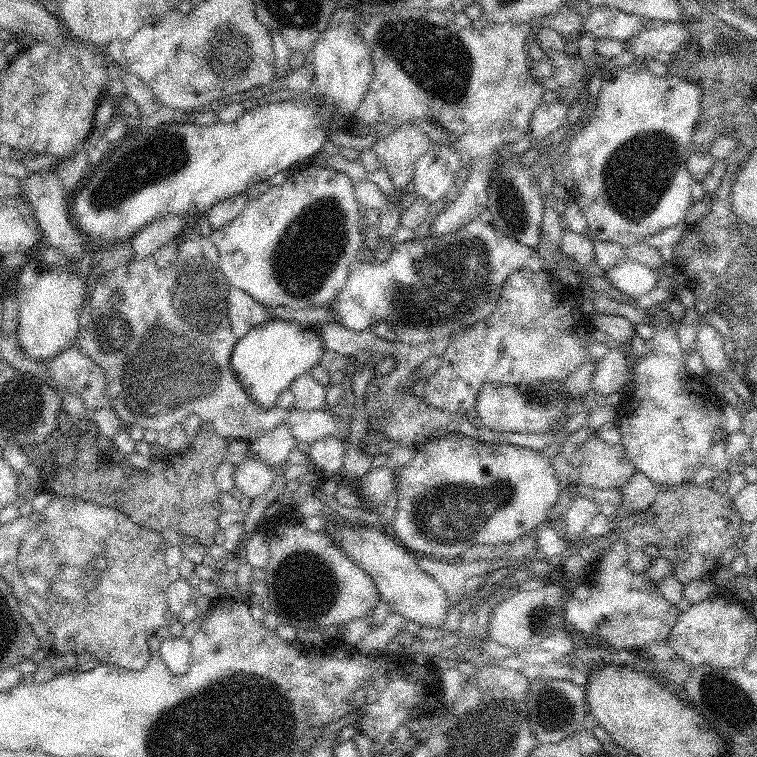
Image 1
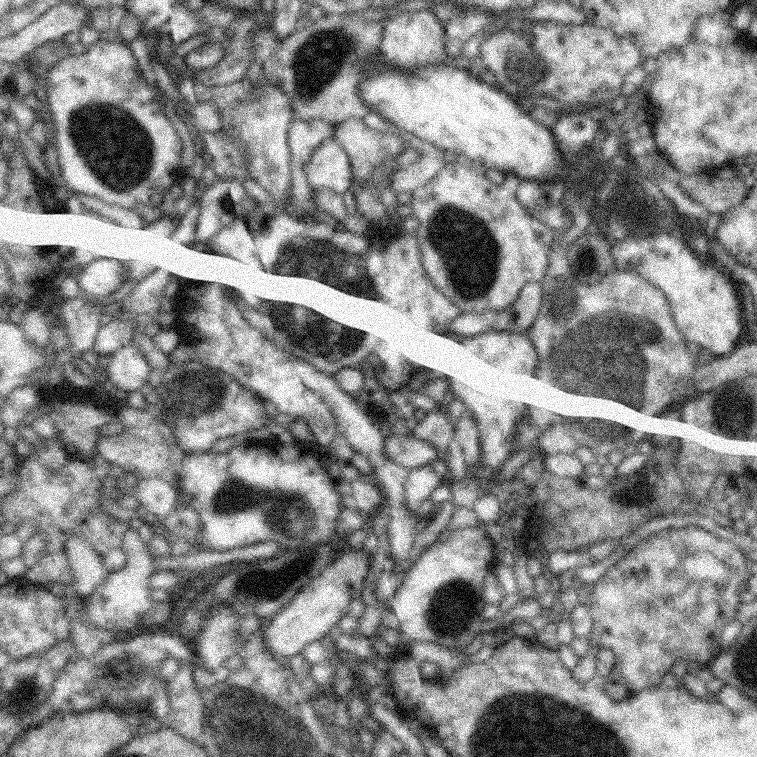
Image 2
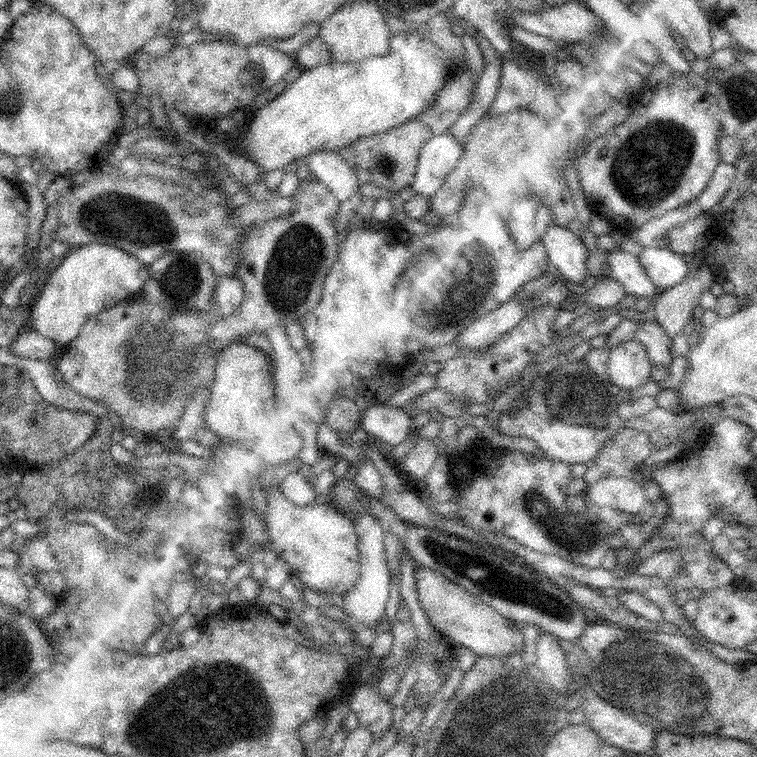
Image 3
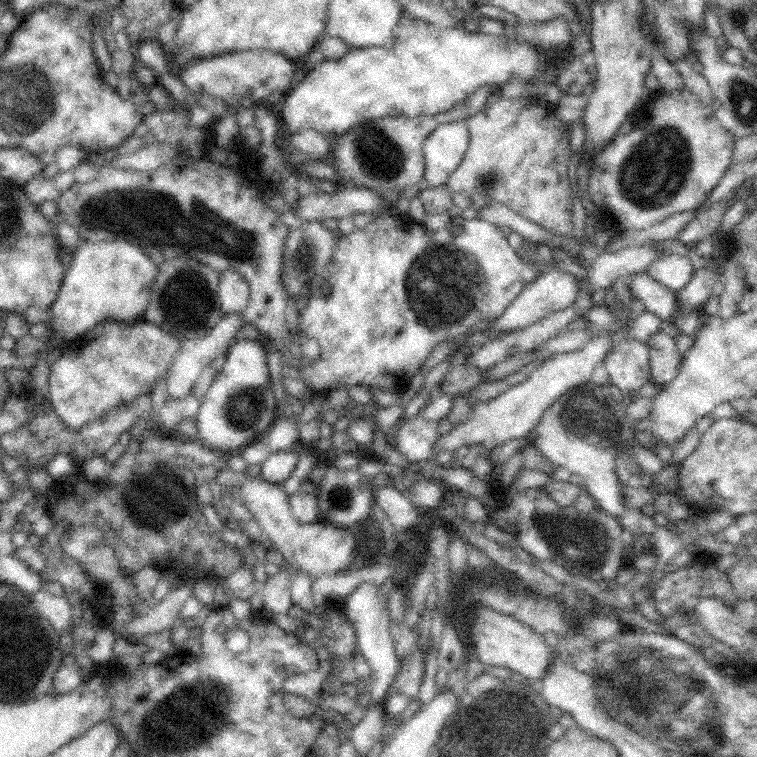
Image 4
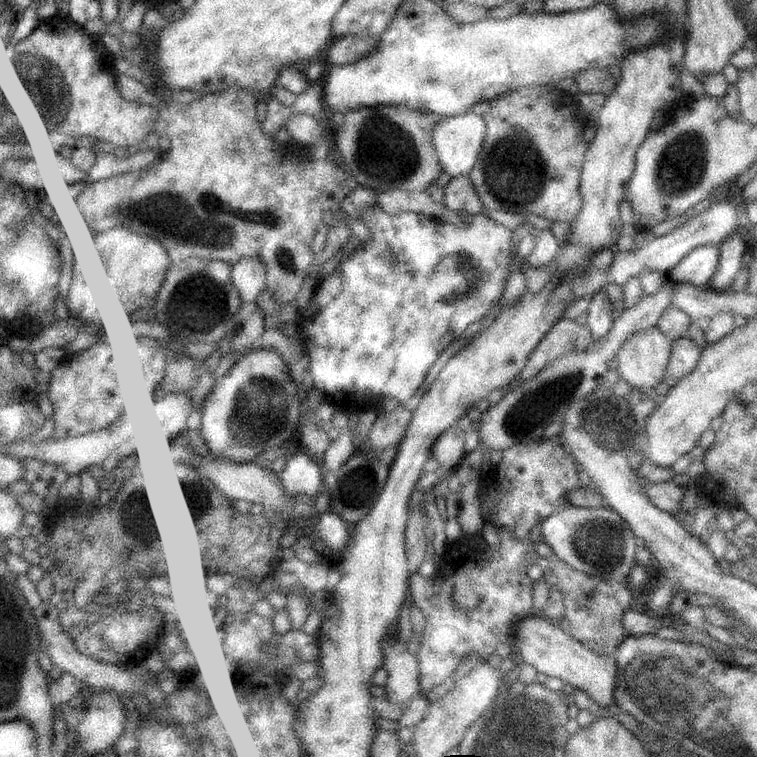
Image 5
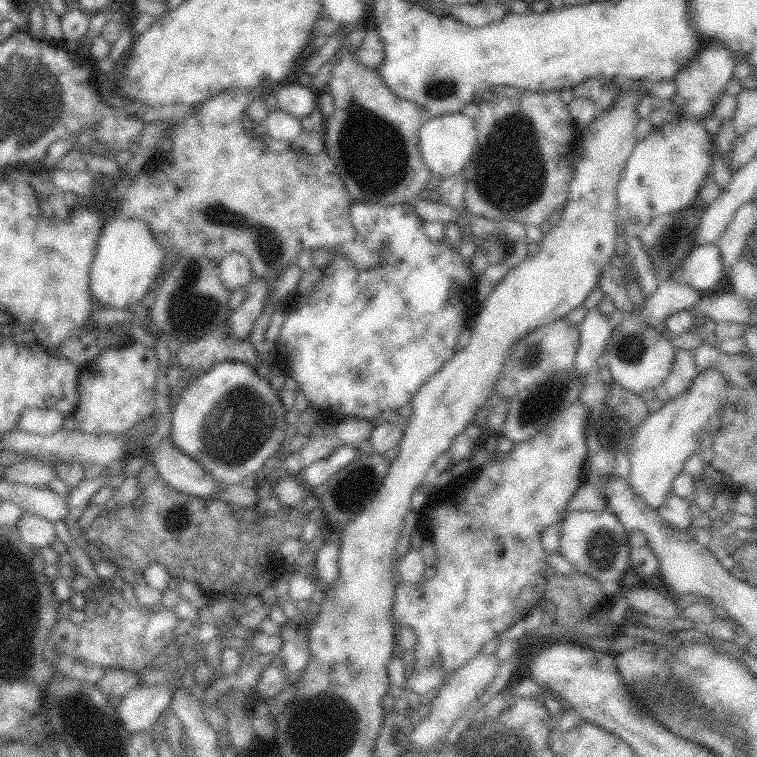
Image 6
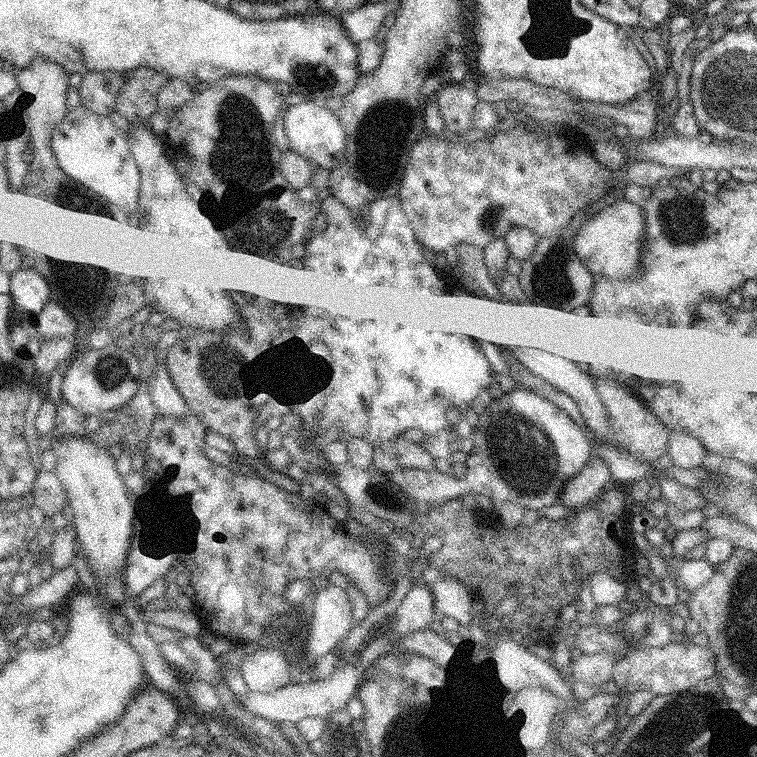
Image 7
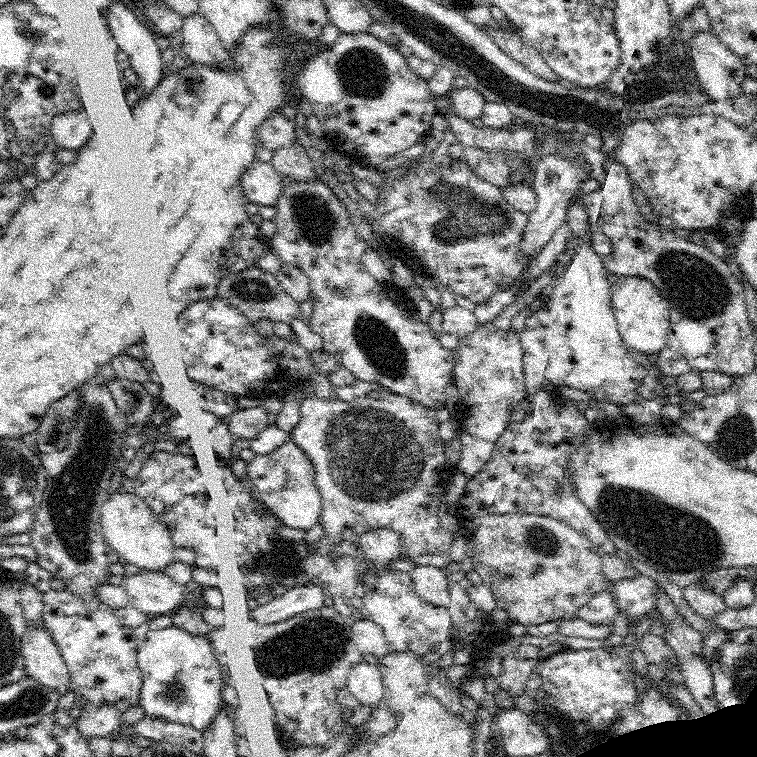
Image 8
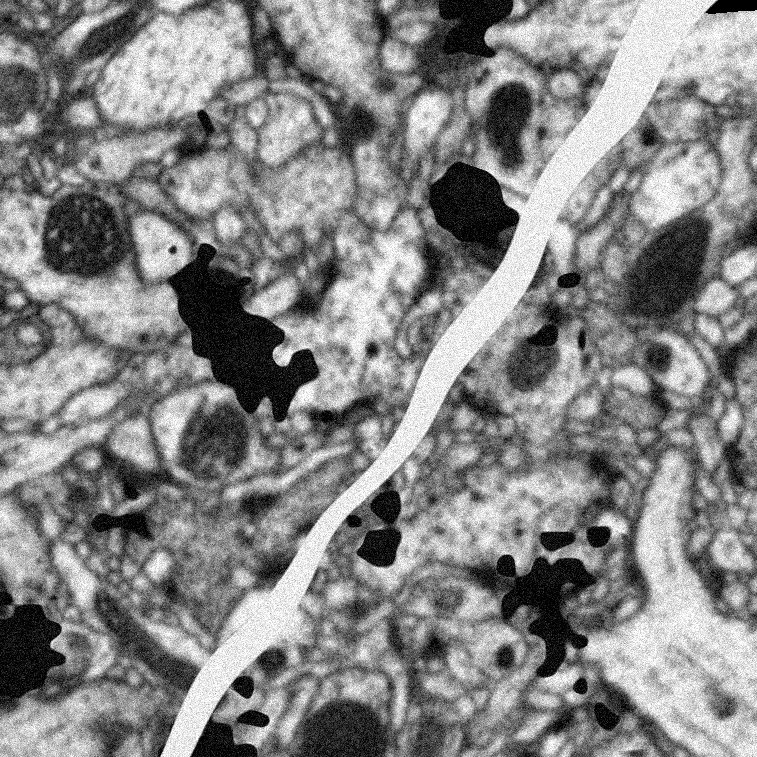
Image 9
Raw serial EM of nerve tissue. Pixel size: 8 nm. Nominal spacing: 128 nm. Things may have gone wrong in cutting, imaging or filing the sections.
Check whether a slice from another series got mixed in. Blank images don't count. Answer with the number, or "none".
8

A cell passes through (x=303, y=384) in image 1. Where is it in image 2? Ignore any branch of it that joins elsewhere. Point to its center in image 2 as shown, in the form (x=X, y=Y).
(x=434, y=428)

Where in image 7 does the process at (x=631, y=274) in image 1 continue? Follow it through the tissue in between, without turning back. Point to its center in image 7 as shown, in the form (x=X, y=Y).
(x=30, y=292)

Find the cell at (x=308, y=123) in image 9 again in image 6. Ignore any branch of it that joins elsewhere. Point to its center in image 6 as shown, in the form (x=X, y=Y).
(x=298, y=101)

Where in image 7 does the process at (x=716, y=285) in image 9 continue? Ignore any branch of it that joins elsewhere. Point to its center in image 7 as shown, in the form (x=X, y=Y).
(x=53, y=322)

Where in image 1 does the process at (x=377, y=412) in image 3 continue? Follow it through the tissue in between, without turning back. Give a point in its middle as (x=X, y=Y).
(x=165, y=338)

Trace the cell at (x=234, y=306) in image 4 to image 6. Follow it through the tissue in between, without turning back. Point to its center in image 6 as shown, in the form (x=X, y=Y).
(x=236, y=272)

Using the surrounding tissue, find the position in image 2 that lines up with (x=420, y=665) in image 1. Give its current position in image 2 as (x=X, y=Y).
(x=326, y=670)

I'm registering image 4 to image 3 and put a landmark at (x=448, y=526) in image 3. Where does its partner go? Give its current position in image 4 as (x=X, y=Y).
(x=443, y=531)

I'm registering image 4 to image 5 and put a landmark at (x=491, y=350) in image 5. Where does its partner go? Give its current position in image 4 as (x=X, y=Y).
(x=480, y=354)

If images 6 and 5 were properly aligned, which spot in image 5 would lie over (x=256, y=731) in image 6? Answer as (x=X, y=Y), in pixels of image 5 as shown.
(x=263, y=728)

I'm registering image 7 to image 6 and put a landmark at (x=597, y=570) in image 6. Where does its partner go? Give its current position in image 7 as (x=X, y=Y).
(x=154, y=591)

